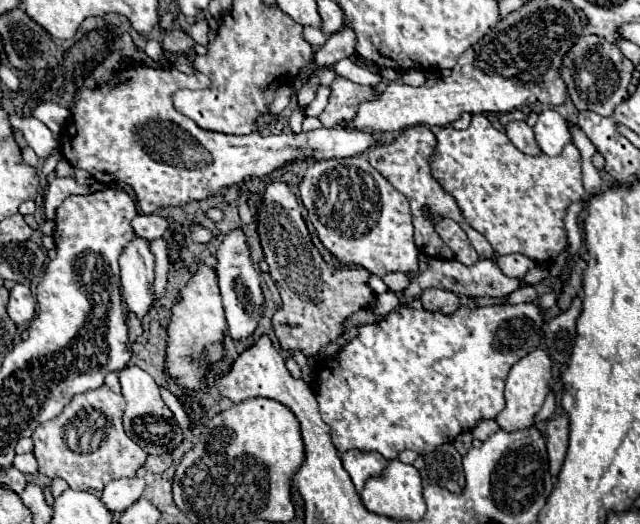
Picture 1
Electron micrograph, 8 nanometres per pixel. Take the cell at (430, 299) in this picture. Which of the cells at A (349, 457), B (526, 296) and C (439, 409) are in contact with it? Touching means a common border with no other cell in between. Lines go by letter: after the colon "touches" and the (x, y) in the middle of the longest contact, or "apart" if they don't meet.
A: apart
B: apart
C: touches (442, 312)

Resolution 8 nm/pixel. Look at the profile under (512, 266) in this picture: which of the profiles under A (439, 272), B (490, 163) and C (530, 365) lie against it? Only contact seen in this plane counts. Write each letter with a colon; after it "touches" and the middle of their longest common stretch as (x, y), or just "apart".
A: touches (510, 276)
B: touches (519, 254)
C: apart

